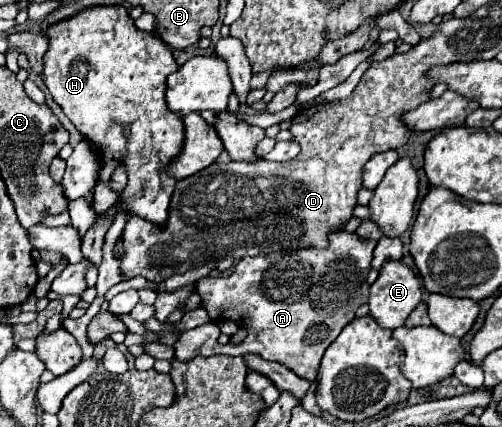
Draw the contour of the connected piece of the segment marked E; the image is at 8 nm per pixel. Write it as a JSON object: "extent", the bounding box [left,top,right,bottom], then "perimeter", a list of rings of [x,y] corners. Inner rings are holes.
{"extent":[369,260,423,328],"perimeter":[[[389,260],[383,264],[379,270],[379,278],[371,286],[369,294],[369,314],[379,322],[383,328],[399,328],[405,324],[407,316],[415,310],[415,306],[423,298],[423,288],[421,288],[421,278],[405,264],[405,262],[395,262]]]}

